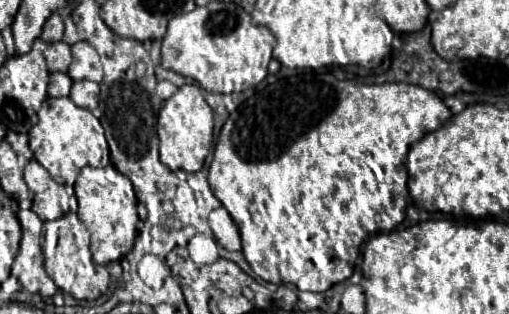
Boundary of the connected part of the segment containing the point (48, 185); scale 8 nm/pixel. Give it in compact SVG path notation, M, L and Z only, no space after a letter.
M34 158L26 164L24 170L24 180L30 190L32 198L32 210L46 222L46 220L56 220L62 216L62 206L60 206L60 194L62 194L62 184L54 182L52 176L44 166L40 166Z

